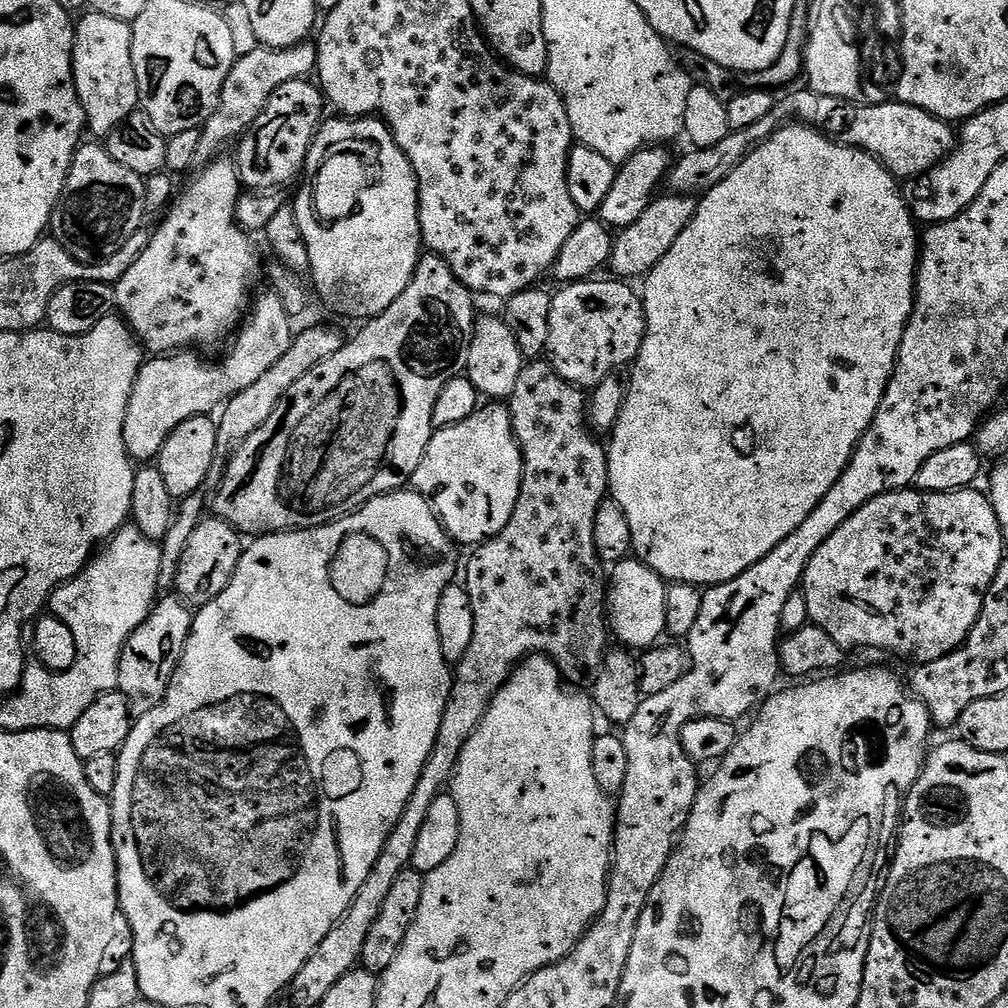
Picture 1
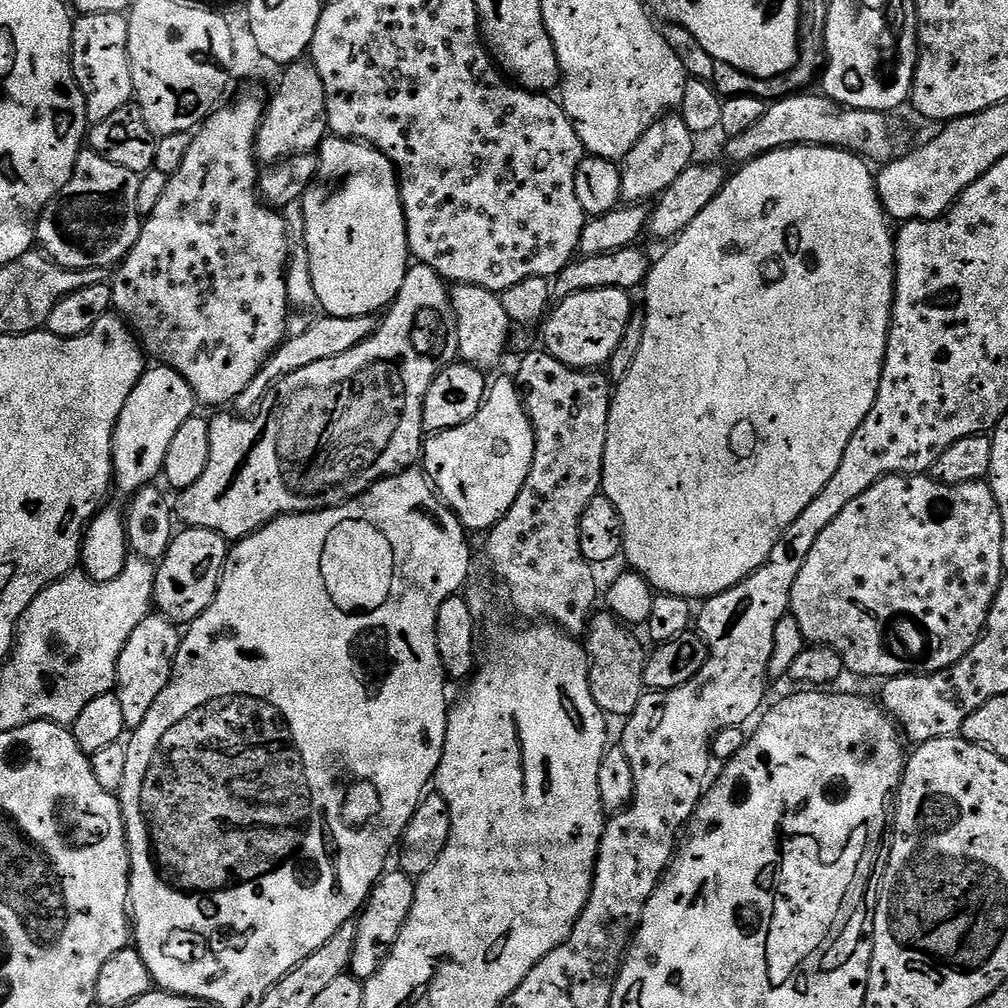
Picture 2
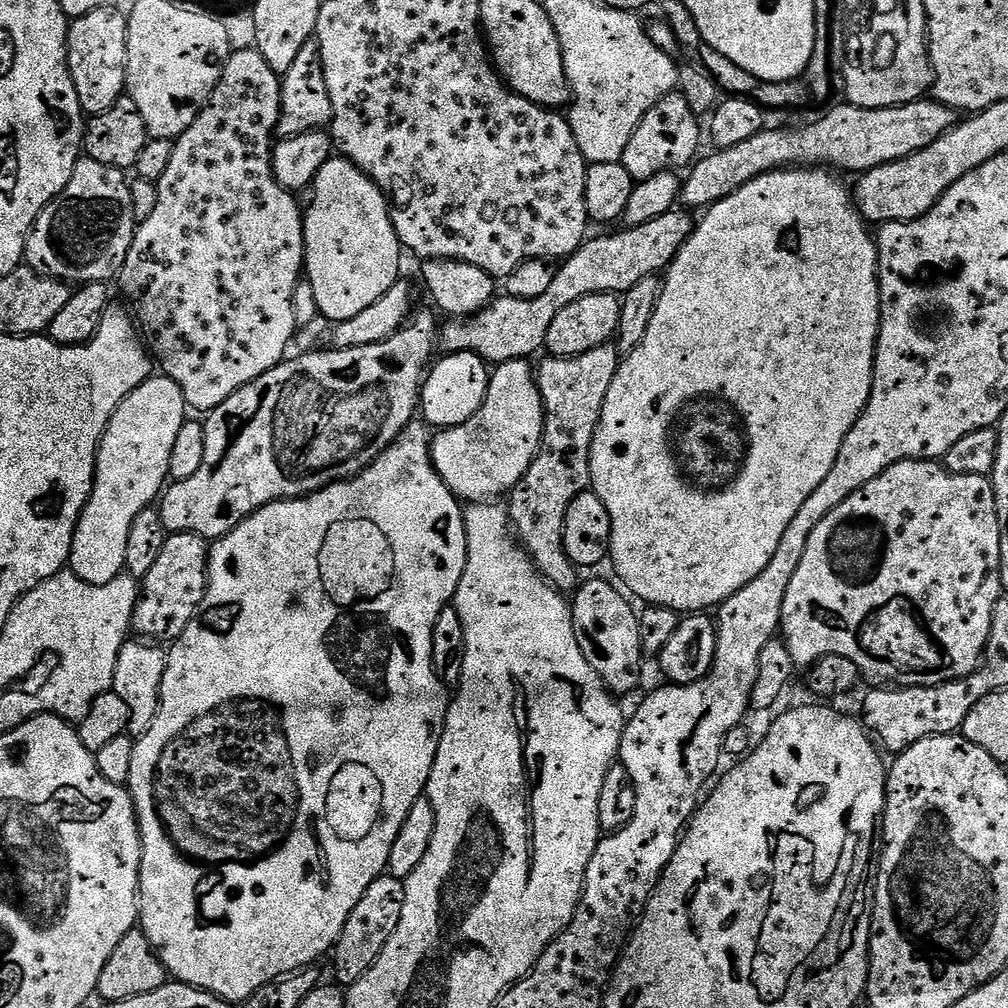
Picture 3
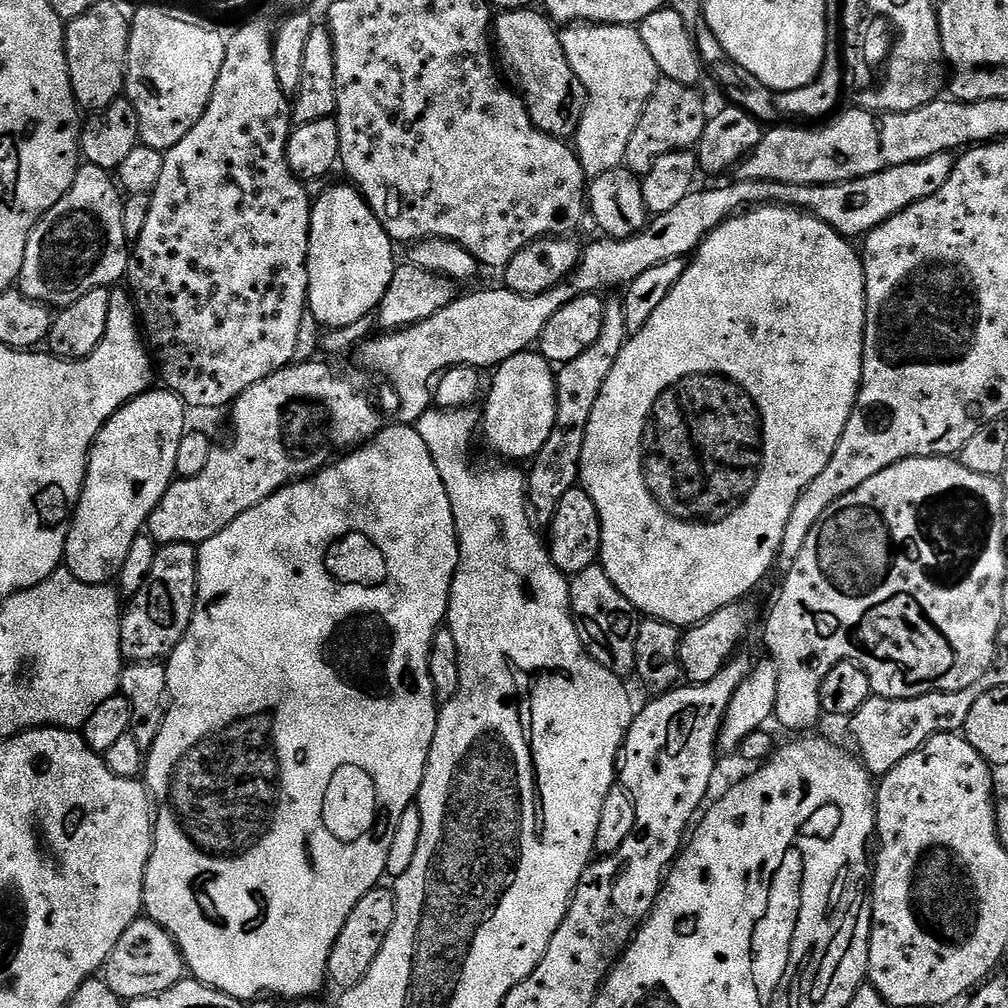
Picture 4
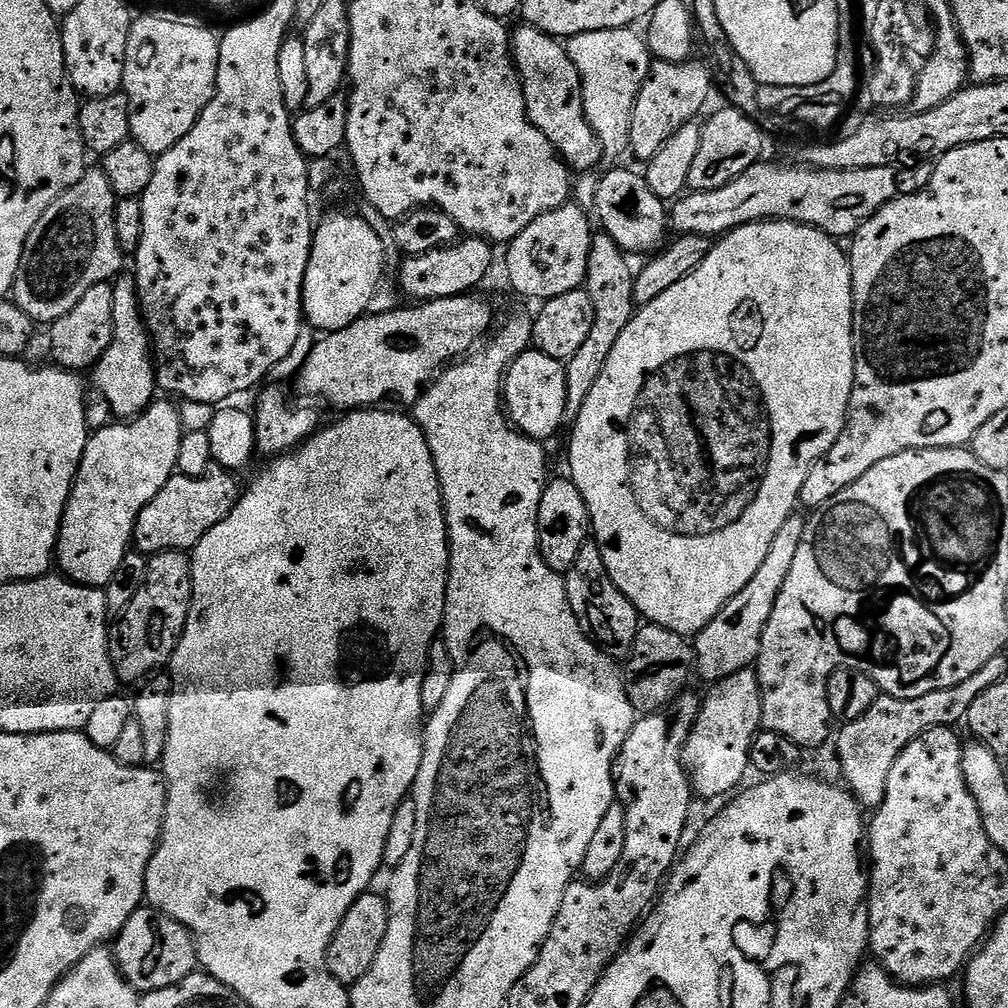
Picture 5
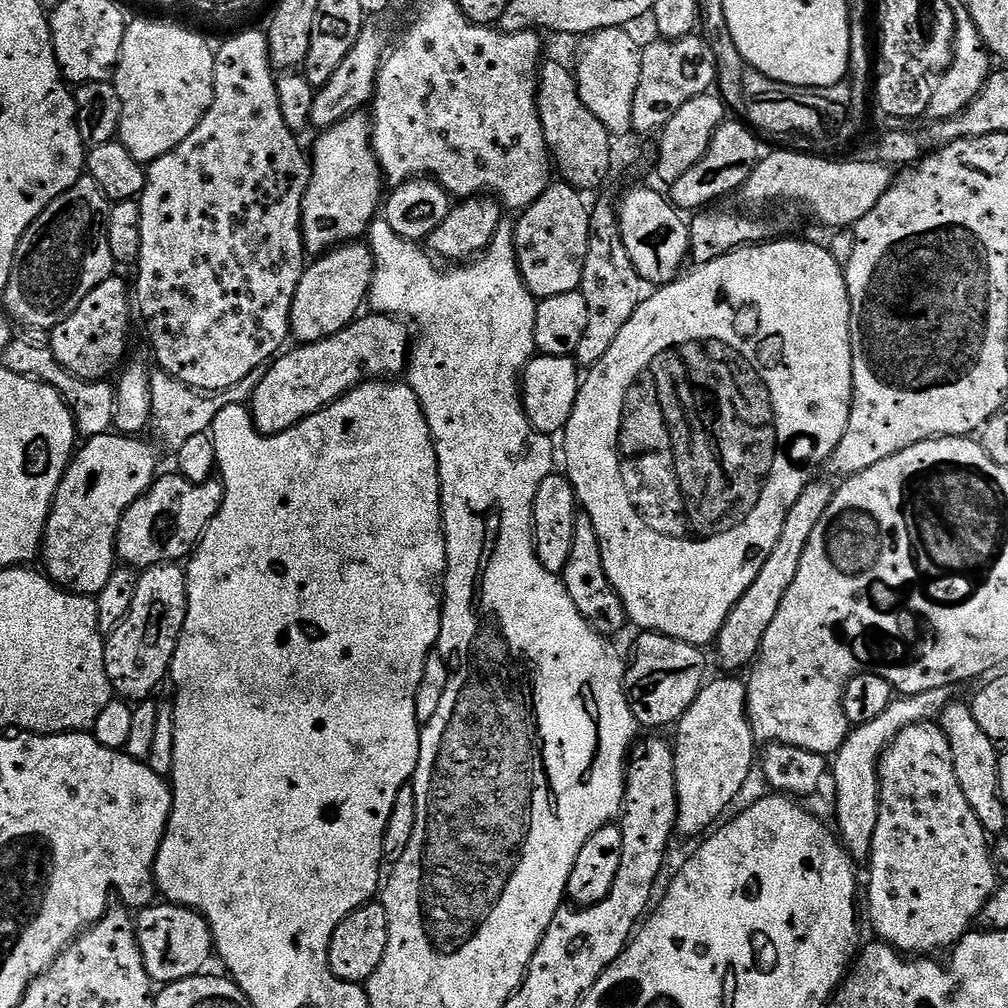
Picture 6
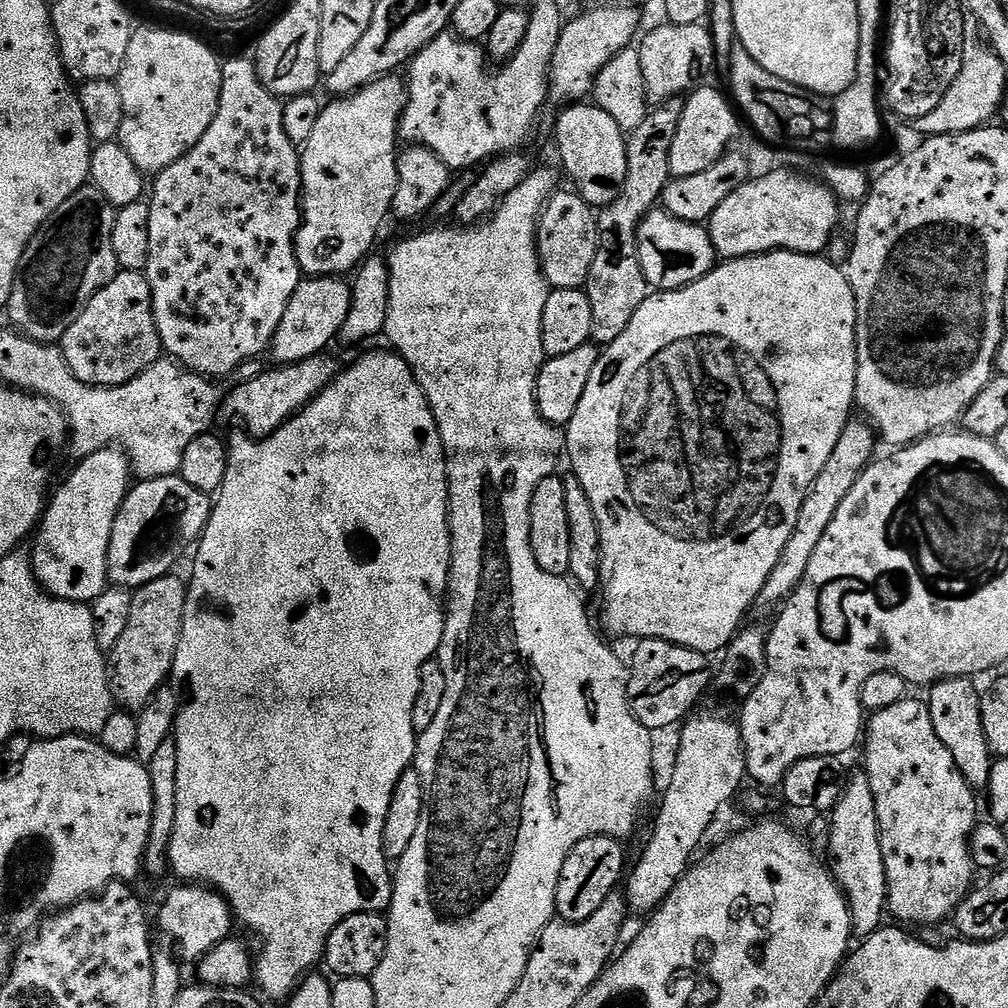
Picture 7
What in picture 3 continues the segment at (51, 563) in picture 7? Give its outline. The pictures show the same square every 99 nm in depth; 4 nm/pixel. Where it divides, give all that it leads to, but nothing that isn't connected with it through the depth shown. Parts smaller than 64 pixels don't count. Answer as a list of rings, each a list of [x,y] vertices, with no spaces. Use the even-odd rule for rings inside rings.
[[[163,374],[149,376],[146,382],[142,382],[142,386],[135,388],[121,402],[110,418],[96,455],[96,481],[74,530],[72,553],[68,559],[70,571],[82,578],[82,582],[102,586],[106,582],[114,582],[114,578],[125,571],[126,542],[130,538],[130,526],[134,526],[134,518],[138,518],[142,510],[153,507],[161,499],[170,480],[170,454],[174,454],[174,442],[178,442],[178,430],[182,430],[185,419],[186,405],[182,390]]]

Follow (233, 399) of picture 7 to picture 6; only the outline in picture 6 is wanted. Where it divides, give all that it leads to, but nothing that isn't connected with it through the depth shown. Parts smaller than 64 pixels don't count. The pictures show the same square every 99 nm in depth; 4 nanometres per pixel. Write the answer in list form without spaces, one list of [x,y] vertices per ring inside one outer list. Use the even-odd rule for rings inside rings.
[[[364,314],[330,338],[313,344],[300,344],[293,352],[285,351],[277,355],[267,365],[262,382],[258,382],[258,390],[254,390],[250,401],[250,415],[256,425],[256,431],[261,436],[276,436],[288,428],[293,428],[307,416],[313,416],[315,412],[321,412],[326,406],[341,400],[347,392],[366,380],[399,377],[399,372],[401,375],[407,369],[410,355],[407,327],[409,328],[409,325],[403,319],[394,316]]]

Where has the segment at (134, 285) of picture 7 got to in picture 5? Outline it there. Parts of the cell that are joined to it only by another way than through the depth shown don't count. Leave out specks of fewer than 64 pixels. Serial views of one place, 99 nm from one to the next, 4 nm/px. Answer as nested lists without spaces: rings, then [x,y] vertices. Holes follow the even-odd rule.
[[[111,283],[90,286],[82,297],[82,302],[70,310],[61,320],[51,325],[52,356],[57,365],[77,374],[83,373],[83,368],[91,369],[99,364],[105,350],[112,345],[116,335],[114,326],[114,287]]]

